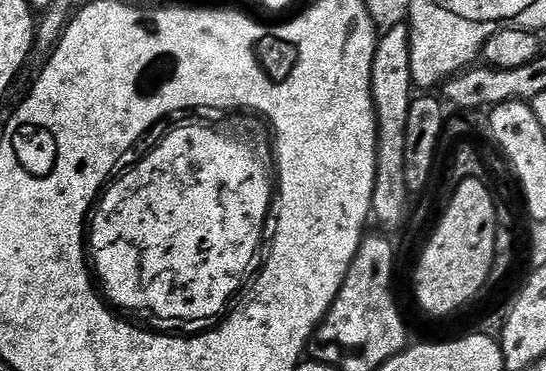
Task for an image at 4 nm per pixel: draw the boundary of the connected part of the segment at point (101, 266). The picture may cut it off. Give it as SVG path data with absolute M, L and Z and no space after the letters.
M198 103L198 107L174 107L174 111L166 111L166 115L158 115L158 119L154 119L154 123L150 123L150 127L146 127L146 131L142 131L142 135L138 135L138 139L134 139L134 143L130 143L130 147L126 147L122 155L118 155L118 159L114 159L114 164L110 166L110 171L105 177L105 187L101 187L96 193L96 201L98 204L88 209L88 219L86 223L82 223L82 227L78 227L78 231L80 231L82 259L90 261L92 271L96 271L94 299L97 304L102 303L106 307L106 311L114 317L114 323L122 323L122 327L130 327L130 331L139 331L141 335L154 335L154 339L178 339L178 343L194 343L194 339L198 337L192 337L192 333L204 331L204 327L208 327L214 321L212 315L216 311L228 313L228 307L230 307L230 313L238 315L238 311L246 307L250 295L254 295L258 283L262 283L262 275L266 275L266 267L270 267L270 255L274 255L274 243L266 243L264 249L254 249L254 245L256 245L258 233L266 233L266 219L262 219L264 215L276 215L280 211L280 219L282 219L282 155L278 155L278 127L274 127L274 119L270 119L270 115L262 111L262 107L213 107L211 103Z

